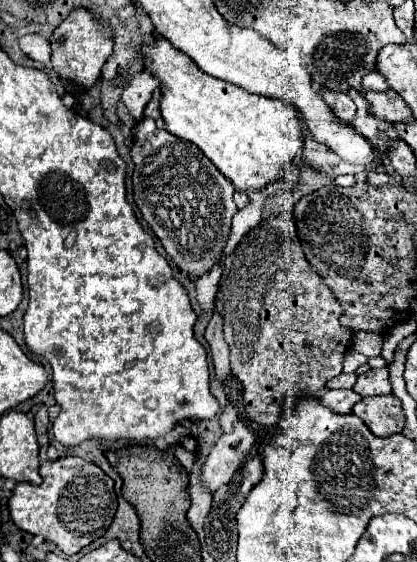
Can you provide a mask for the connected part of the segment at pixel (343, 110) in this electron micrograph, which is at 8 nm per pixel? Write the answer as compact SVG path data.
M323 88L321 90L321 96L333 108L333 112L341 120L345 120L345 122L351 122L353 120L353 116L355 116L355 104L349 98L349 94L345 94L345 92L333 92L329 88Z

